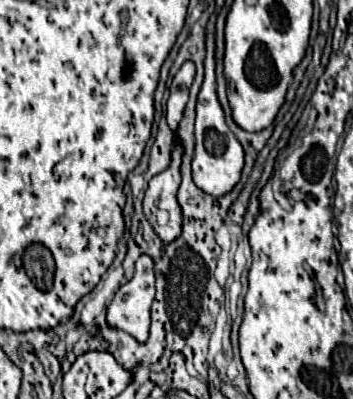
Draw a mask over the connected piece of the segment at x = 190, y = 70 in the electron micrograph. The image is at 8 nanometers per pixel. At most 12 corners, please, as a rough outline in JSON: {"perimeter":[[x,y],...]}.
{"perimeter":[[186,61],[170,85],[166,121],[178,125],[194,81],[194,63]]}

